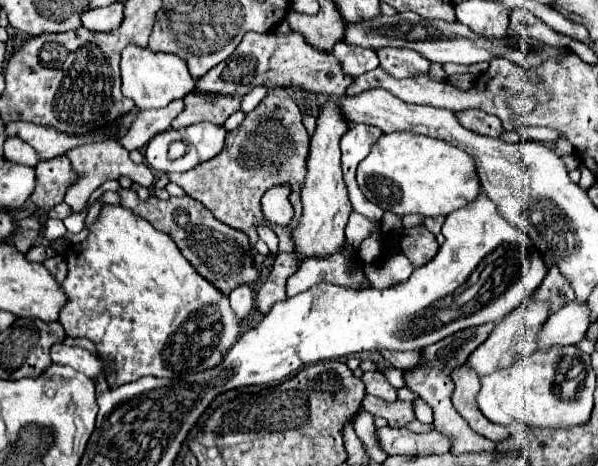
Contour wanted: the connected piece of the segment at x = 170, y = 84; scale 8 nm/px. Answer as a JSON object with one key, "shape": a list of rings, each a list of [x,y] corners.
{"shape":[[[128,46],[122,52],[120,70],[122,70],[122,94],[126,98],[132,98],[140,110],[162,108],[174,98],[184,98],[188,92],[196,88],[196,82],[190,76],[186,62],[174,54],[150,52],[148,48]]]}

